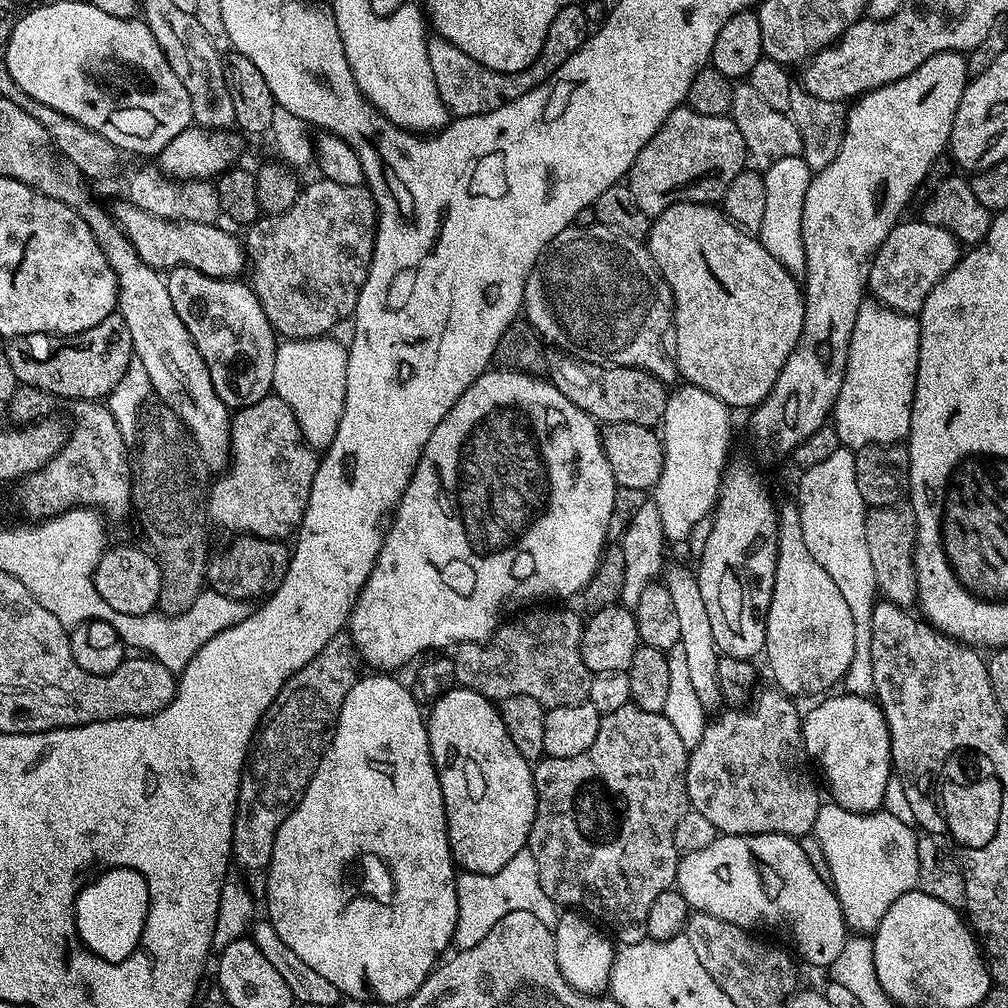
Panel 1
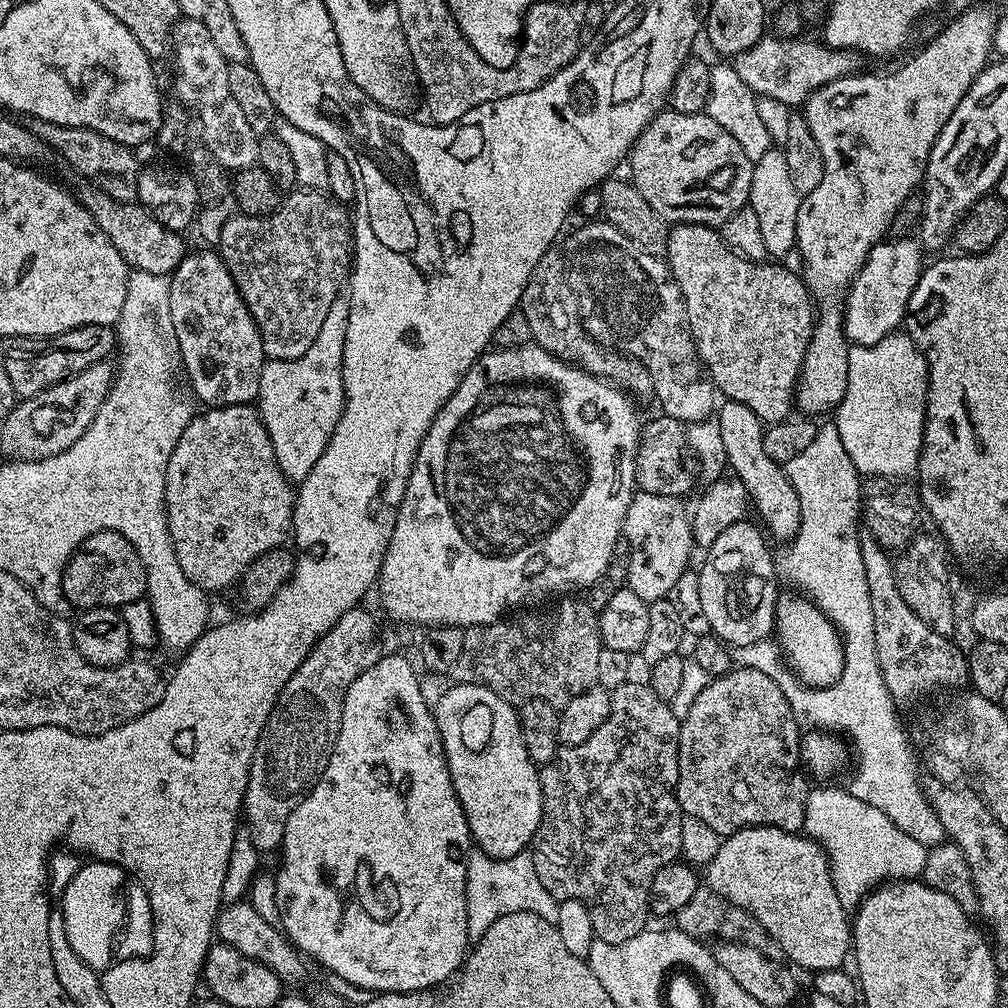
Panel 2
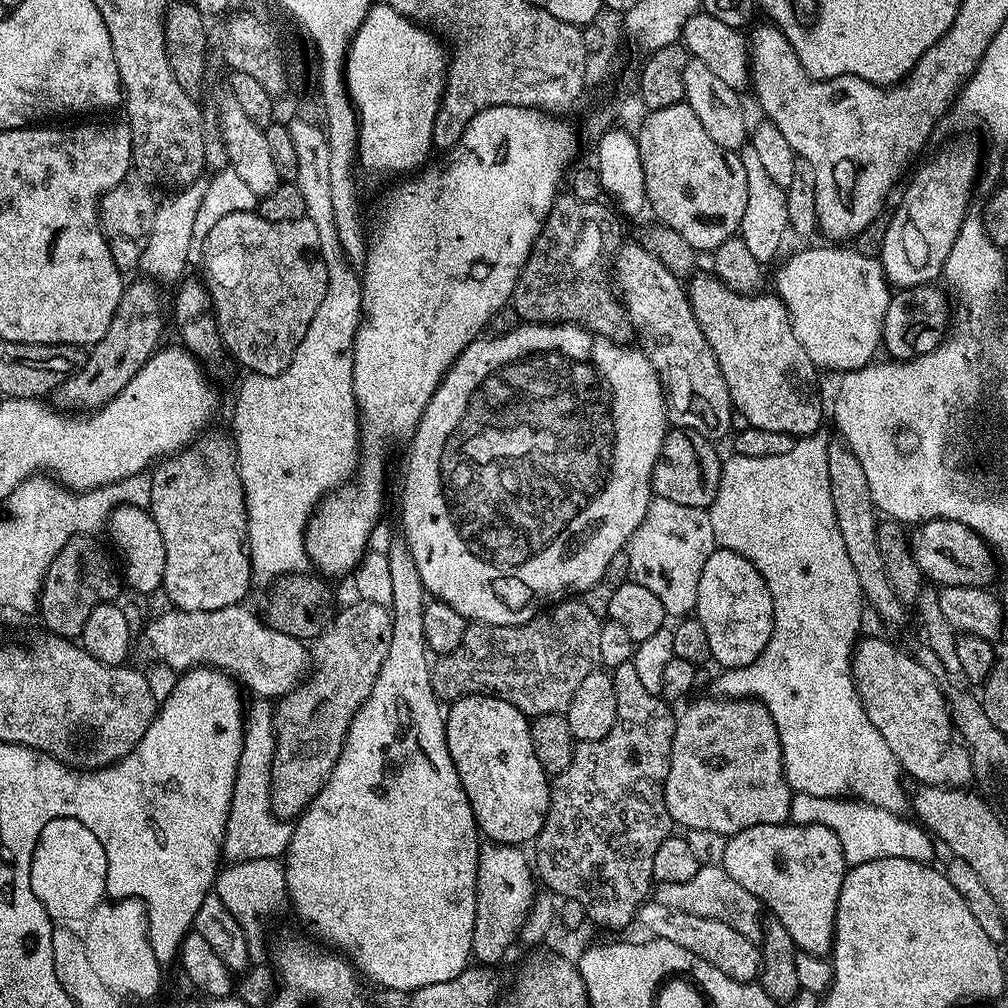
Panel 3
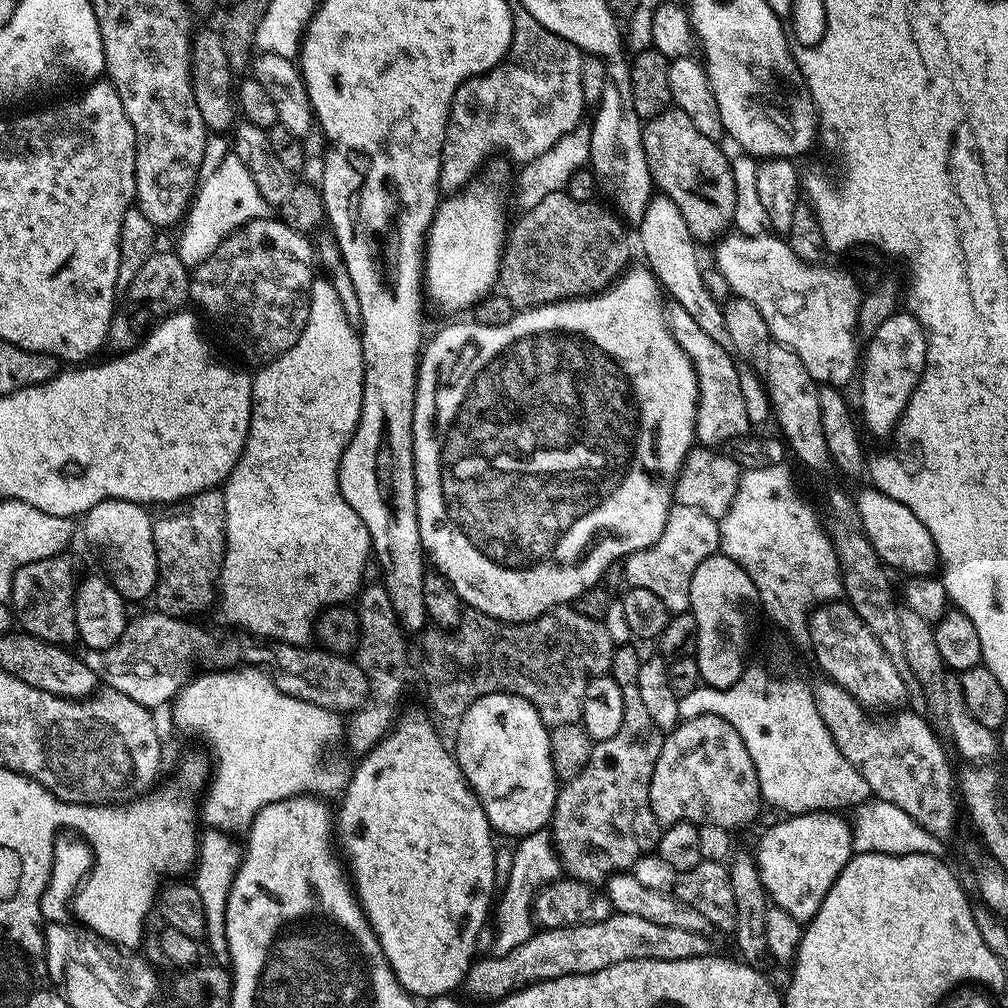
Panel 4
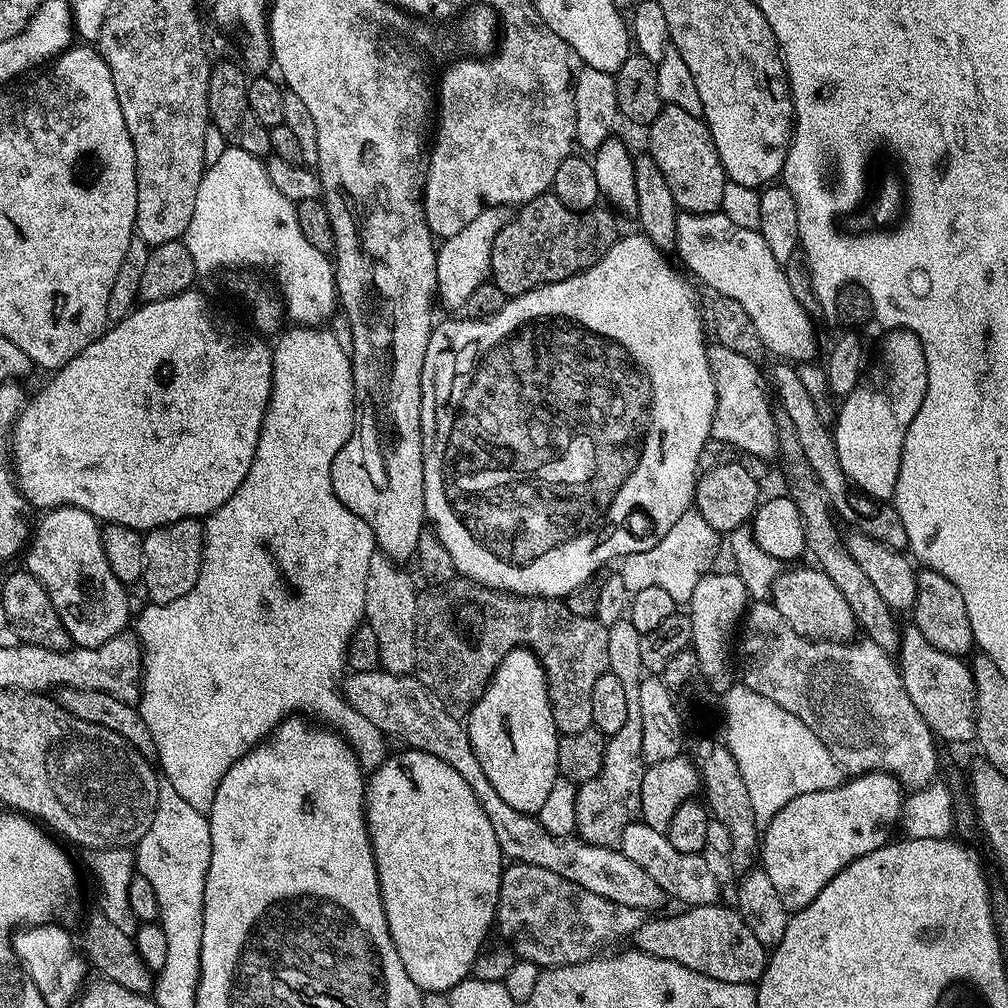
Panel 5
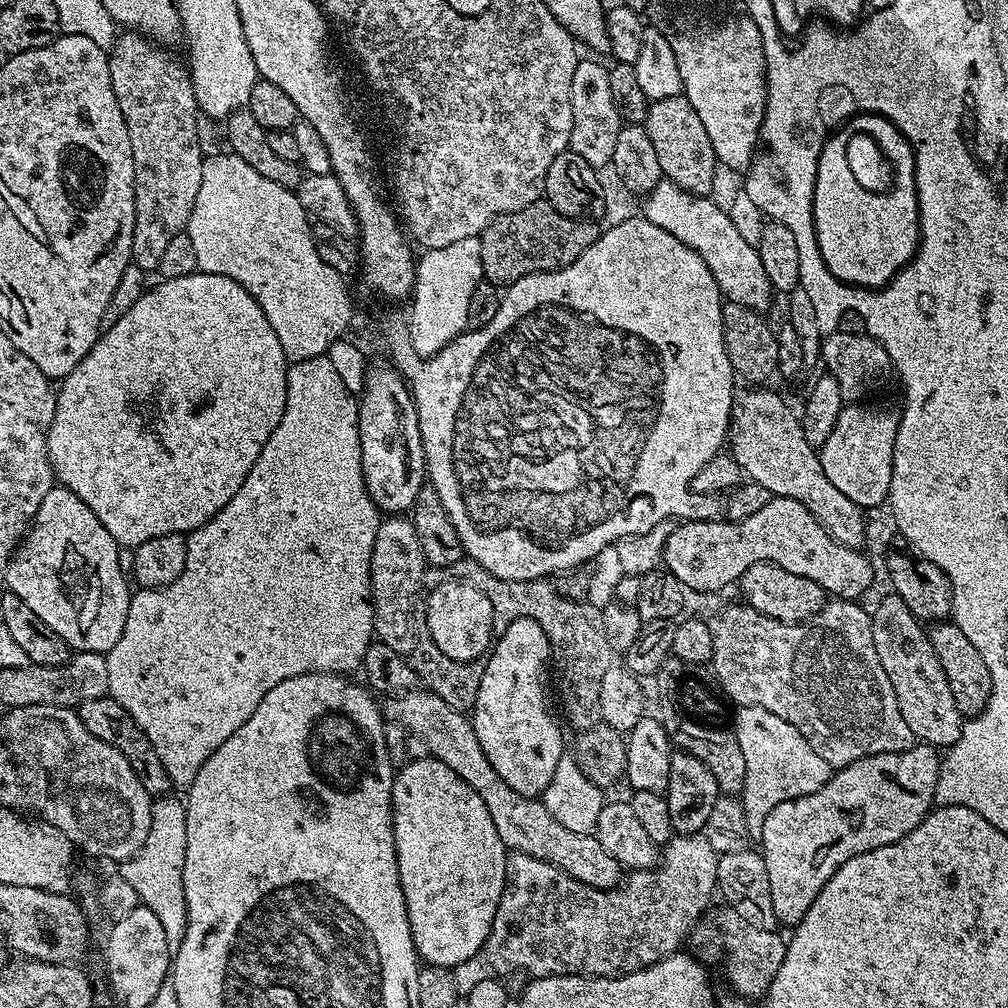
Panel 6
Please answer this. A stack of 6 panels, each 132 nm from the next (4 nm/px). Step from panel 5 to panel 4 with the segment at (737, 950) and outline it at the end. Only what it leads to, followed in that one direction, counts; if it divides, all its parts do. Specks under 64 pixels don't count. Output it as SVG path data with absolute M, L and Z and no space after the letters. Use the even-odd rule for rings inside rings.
M613 911L612 915L602 918L602 922L586 922L561 928L540 928L533 931L532 936L522 946L510 950L505 956L485 955L485 960L477 959L472 963L464 976L463 991L468 991L476 1000L487 1002L500 1000L511 992L522 990L526 986L536 984L540 980L553 980L570 974L590 974L598 970L606 970L606 966L614 966L618 962L630 962L638 958L658 958L673 960L674 958L698 958L707 956L713 951L709 937L694 930L677 930L675 926L658 926L658 922L649 922L646 918L638 918L638 914L622 914Z

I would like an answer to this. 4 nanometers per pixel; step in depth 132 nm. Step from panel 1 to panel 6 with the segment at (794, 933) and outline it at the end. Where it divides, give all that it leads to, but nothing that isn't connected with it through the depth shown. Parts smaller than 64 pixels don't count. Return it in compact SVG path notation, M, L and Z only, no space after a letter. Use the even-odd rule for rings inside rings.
M923 742L913 743L911 748L901 752L863 756L858 762L835 769L826 786L814 790L814 794L790 802L778 802L778 806L766 814L758 848L766 862L766 874L770 877L770 902L774 902L774 914L781 925L794 926L800 921L806 910L814 906L814 898L818 898L822 886L830 882L842 862L878 850L878 846L890 846L890 842L898 842L898 838L910 834L914 826L922 823L934 807L941 759L937 749Z

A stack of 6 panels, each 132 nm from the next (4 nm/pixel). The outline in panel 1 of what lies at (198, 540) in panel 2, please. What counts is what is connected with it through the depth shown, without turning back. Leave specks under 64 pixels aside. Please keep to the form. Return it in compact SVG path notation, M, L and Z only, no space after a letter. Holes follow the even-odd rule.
M263 396L258 402L239 409L233 415L230 467L223 474L217 475L220 476L217 480L215 477L211 481L208 490L209 521L232 532L231 534L279 541L291 537L299 529L306 514L306 502L310 502L310 486L314 486L314 474L319 465L317 449L311 448L304 441L294 410L290 410L290 406L281 396Z

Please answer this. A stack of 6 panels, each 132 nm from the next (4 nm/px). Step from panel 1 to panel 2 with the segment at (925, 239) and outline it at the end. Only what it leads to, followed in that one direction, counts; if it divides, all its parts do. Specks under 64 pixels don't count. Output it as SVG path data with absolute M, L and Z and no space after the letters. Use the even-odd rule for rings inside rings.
M885 239L873 246L862 270L858 270L854 282L848 287L848 299L844 301L844 335L853 345L874 346L903 325L904 318L908 315L910 294L914 294L914 286L918 286L918 278L925 270L926 252L915 239L912 239L913 241L892 239Z

